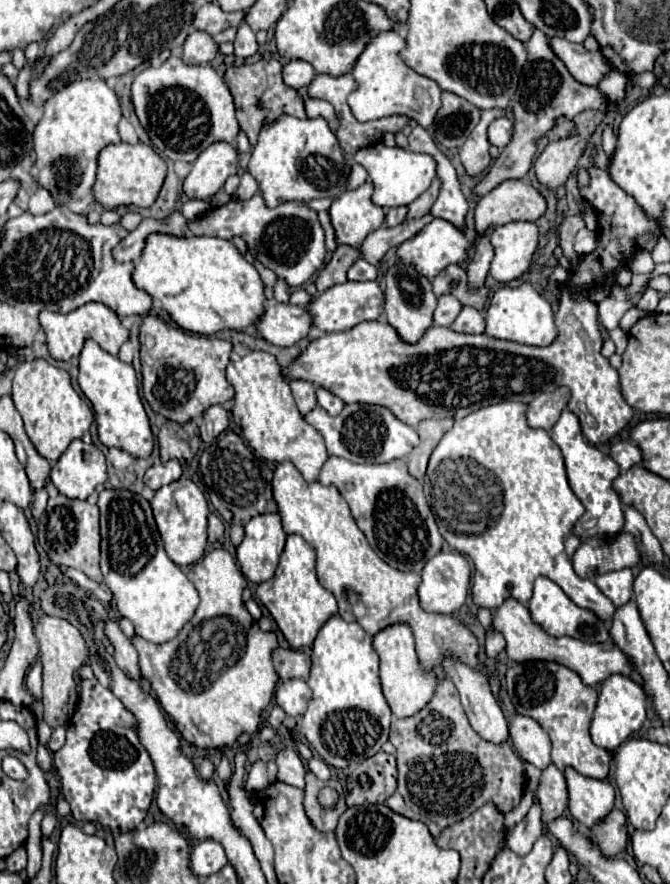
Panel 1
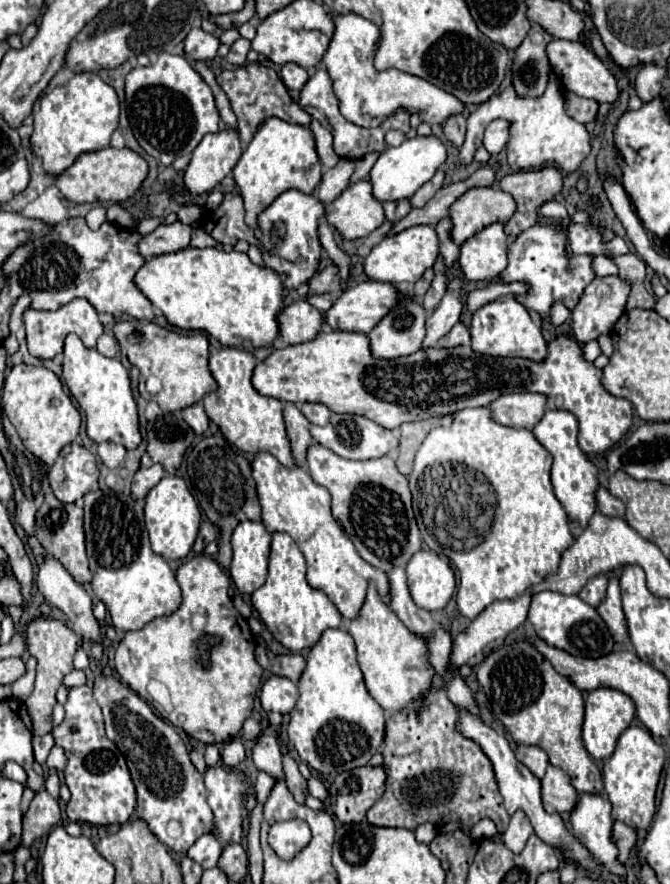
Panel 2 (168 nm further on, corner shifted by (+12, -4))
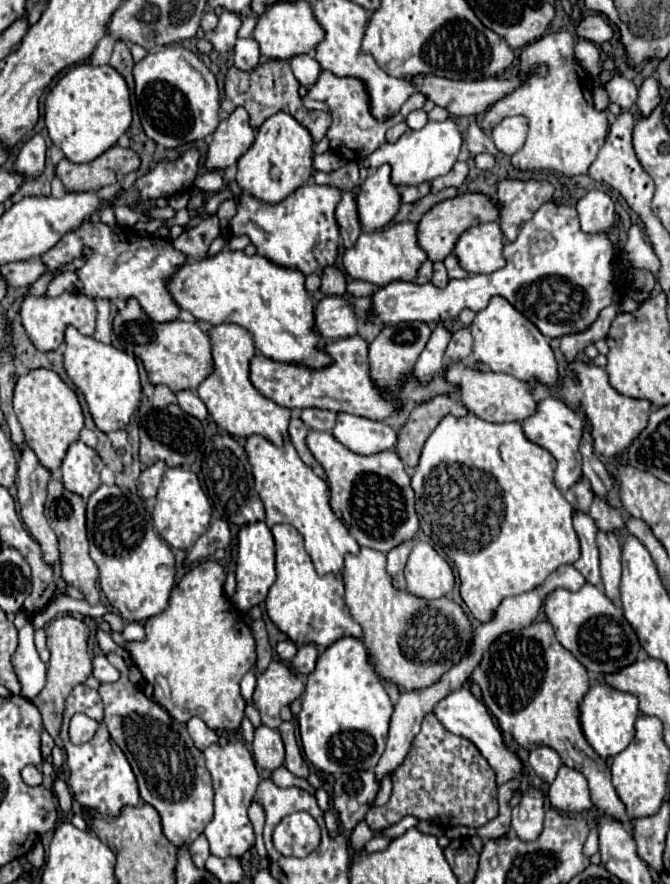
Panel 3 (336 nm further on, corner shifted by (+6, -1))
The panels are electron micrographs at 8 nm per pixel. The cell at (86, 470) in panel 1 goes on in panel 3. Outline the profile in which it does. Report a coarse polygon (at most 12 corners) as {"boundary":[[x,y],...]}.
{"boundary":[[75,441],[63,459],[63,487],[89,497],[103,461]]}

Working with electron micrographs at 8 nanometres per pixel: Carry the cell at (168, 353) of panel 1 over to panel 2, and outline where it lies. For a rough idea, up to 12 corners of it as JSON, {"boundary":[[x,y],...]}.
{"boundary":[[119,320],[121,352],[161,380],[163,412],[183,410],[217,390],[201,332],[147,320]]}

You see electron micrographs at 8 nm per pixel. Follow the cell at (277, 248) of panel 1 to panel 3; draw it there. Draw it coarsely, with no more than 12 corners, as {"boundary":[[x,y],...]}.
{"boundary":[[305,183],[271,205],[237,197],[231,235],[321,275],[335,263],[341,191]]}

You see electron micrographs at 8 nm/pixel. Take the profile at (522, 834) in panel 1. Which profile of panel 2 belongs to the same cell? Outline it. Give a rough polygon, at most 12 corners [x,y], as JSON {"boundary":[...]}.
{"boundary":[[523,810],[511,816],[501,834],[505,846],[519,854],[533,834]]}

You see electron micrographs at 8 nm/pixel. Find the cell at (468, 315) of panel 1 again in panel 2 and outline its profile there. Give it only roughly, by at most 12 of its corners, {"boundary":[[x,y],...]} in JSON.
{"boundary":[[457,322],[439,340],[439,348],[467,346],[469,330]]}

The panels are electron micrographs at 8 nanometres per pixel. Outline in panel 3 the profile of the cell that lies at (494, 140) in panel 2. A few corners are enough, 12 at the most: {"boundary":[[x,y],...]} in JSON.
{"boundary":[[507,117],[491,133],[503,155],[517,153],[527,137],[527,119]]}

